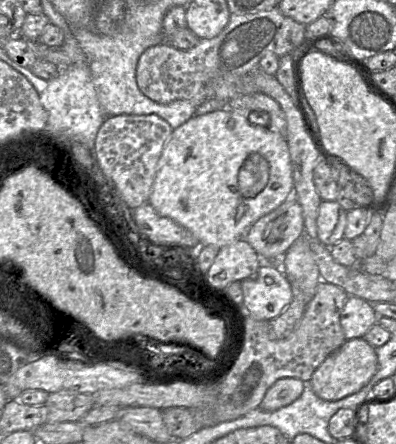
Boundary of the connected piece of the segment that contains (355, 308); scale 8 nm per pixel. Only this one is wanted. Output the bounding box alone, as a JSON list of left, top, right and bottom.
[339,296,379,340]

